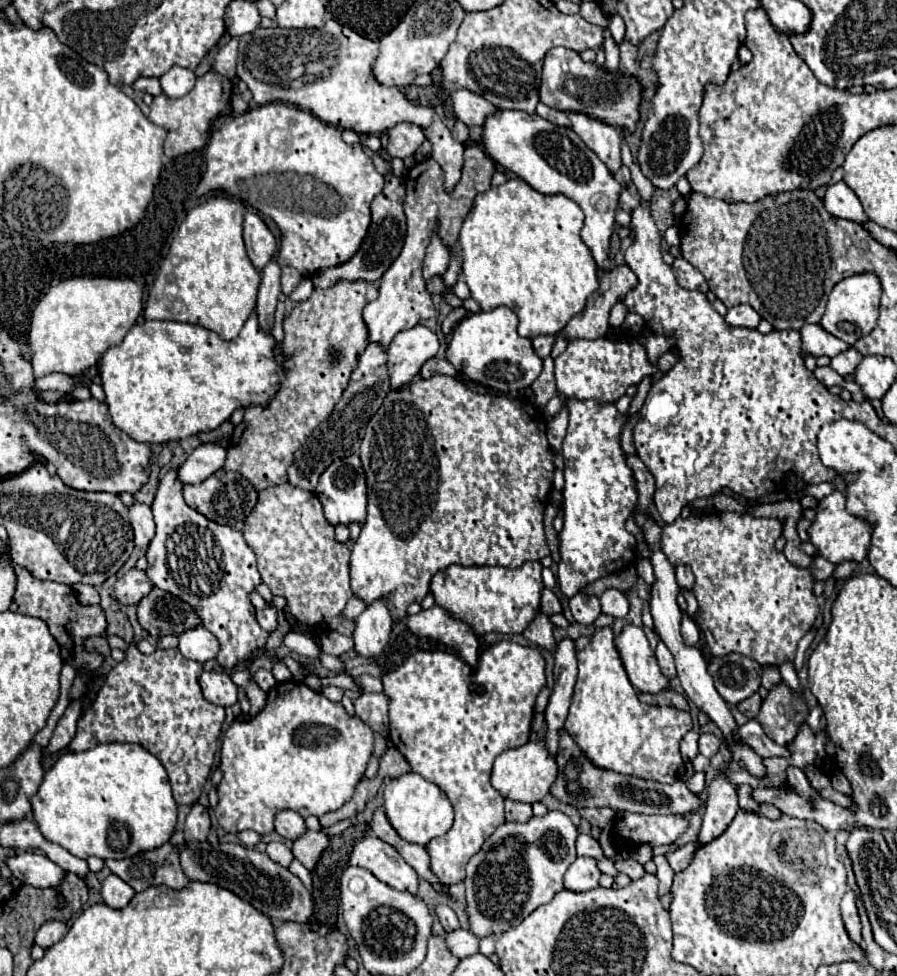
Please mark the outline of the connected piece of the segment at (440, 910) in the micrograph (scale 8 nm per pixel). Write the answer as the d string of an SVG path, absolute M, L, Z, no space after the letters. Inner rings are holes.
M437 906L435 914L437 914L437 918L439 918L439 922L443 924L445 930L457 930L459 928L459 920L449 906Z

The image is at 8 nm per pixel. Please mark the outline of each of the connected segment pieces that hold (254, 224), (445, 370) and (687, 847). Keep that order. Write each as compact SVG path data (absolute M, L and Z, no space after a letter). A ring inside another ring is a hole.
M255 212L245 214L243 238L245 238L245 248L249 254L249 260L253 262L253 266L257 270L263 270L265 264L275 256L277 242L259 214L255 214Z
M429 358L429 360L423 364L421 372L419 372L421 378L431 378L431 376L435 376L435 374L447 374L447 376L459 378L457 372L455 372L455 368L453 368L445 358Z
M693 842L681 844L681 846L677 846L677 850L665 852L665 858L667 858L669 866L671 866L675 872L679 872L679 870L683 870L683 868L689 866L689 862L691 862L695 850L697 850L697 846L695 846Z

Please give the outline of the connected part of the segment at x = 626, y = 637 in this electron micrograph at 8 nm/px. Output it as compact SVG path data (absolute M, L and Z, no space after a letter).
M631 624L625 626L623 632L615 638L615 644L627 676L639 692L657 694L669 686L669 680L661 674L655 652L651 650L641 628Z

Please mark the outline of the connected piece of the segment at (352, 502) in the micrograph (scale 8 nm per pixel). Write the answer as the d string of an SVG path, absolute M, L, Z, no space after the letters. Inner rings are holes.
M357 454L347 456L347 458L337 458L323 470L319 476L319 486L315 488L317 498L323 504L325 518L335 526L335 524L351 524L359 522L363 524L367 518L367 486L365 486L365 472L361 466L361 460Z

